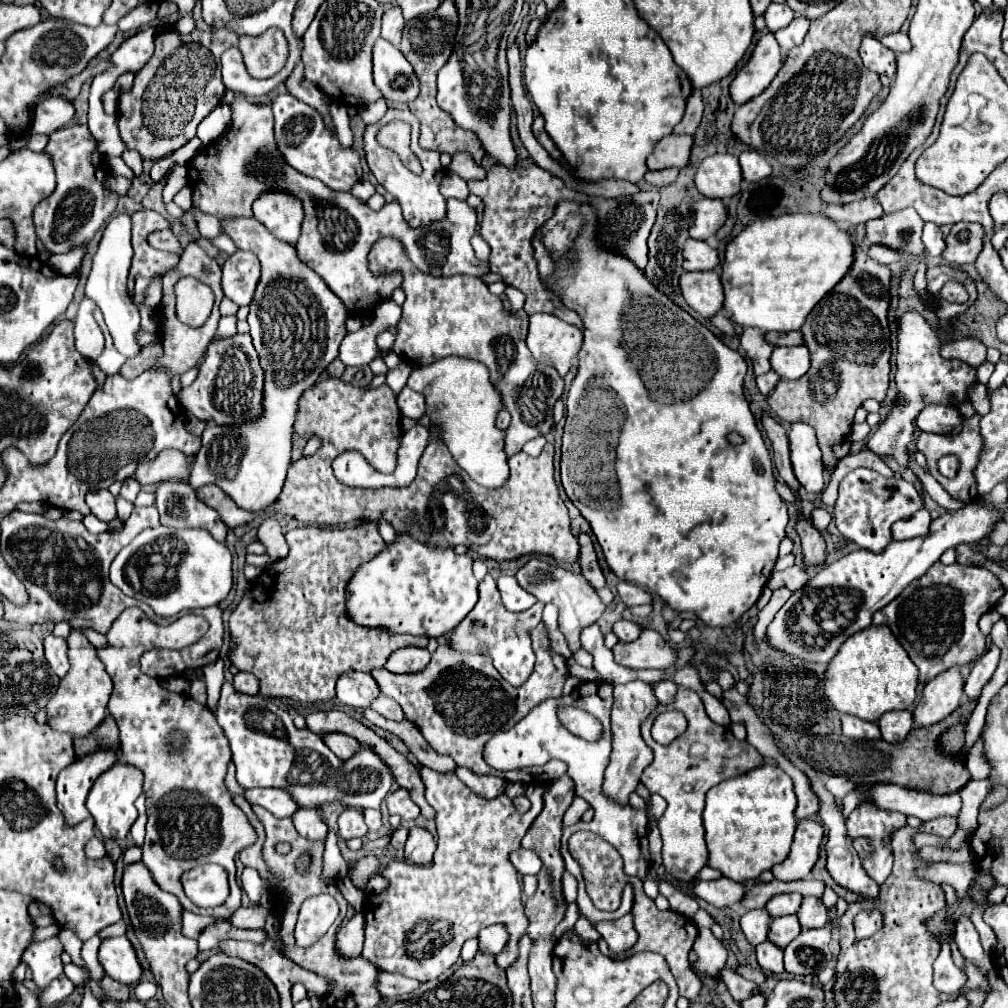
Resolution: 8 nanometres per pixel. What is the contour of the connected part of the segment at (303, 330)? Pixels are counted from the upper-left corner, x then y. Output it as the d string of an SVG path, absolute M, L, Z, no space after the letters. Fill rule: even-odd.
M229 218L223 220L223 228L239 250L249 250L261 260L261 282L251 302L247 322L265 372L263 400L257 418L231 426L207 424L189 484L195 490L205 484L215 484L229 494L239 508L261 512L281 494L291 466L293 424L297 420L299 398L337 358L339 344L347 334L345 322L351 312L329 286L297 258L295 246L277 240L259 220Z

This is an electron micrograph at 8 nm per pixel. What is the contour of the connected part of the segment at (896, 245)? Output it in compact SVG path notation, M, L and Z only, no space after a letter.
M905 208L893 214L867 222L869 244L881 244L893 248L903 256L921 256L925 246L921 242L923 220L913 208Z

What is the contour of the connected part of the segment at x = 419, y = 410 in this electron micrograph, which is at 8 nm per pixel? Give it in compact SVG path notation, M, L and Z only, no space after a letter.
M403 388L399 398L397 398L397 404L399 404L399 410L401 410L401 416L407 416L407 418L413 418L415 422L419 422L423 416L425 416L425 396L411 390L411 388Z

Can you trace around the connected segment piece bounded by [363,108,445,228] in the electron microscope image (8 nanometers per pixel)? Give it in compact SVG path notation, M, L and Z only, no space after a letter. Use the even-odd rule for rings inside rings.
M389 108L387 114L385 114L379 122L367 126L365 136L363 136L363 148L365 148L367 164L369 164L371 172L375 174L377 182L379 182L389 194L393 194L393 196L397 198L397 202L401 204L401 210L403 210L407 222L409 222L413 228L425 226L425 224L429 224L429 222L433 222L433 220L441 220L441 218L445 216L445 198L443 198L441 192L439 192L439 184L441 184L441 180L443 180L443 176L445 176L445 168L443 168L441 162L439 162L439 152L429 152L429 150L423 150L423 148L419 146L419 122L417 122L417 118L415 118L409 110ZM387 120L409 120L409 124L411 124L411 128L413 128L413 152L417 154L417 158L421 160L421 166L423 166L423 174L421 174L421 176L417 176L417 174L413 174L411 170L407 170L407 168L403 166L403 162L399 160L399 156L397 156L393 150L387 150L387 148L383 148L381 144L377 144L375 136L377 136L379 128L387 124Z

